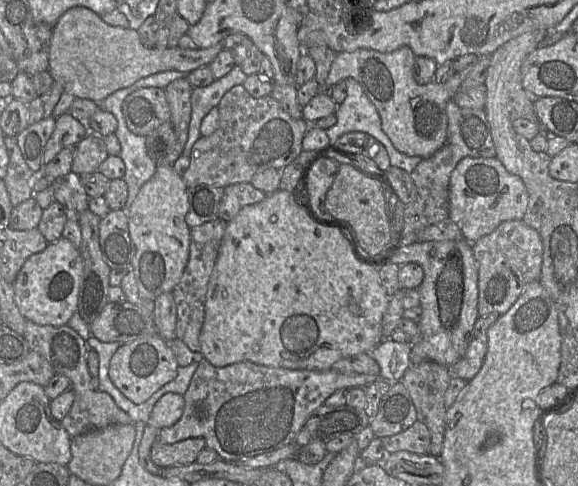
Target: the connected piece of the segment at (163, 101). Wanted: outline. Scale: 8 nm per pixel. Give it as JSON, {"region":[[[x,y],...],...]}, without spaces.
{"region":[[[148,87],[130,94],[122,104],[128,129],[141,136],[148,136],[170,117],[165,90]]]}

